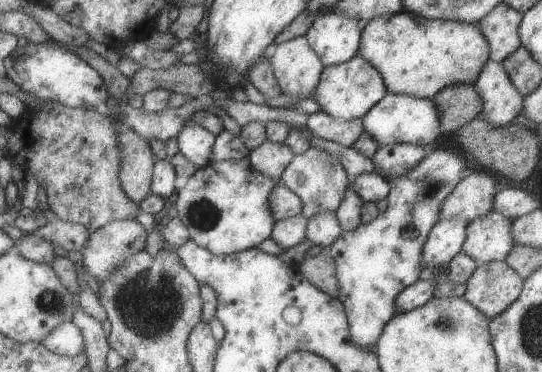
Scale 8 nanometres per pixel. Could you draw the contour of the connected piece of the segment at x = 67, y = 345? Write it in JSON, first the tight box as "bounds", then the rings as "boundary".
{"bounds":[41,322,84,356],"boundary":[[[61,322],[55,326],[41,344],[49,352],[62,356],[76,356],[84,350],[84,341],[79,330],[71,322]]]}

